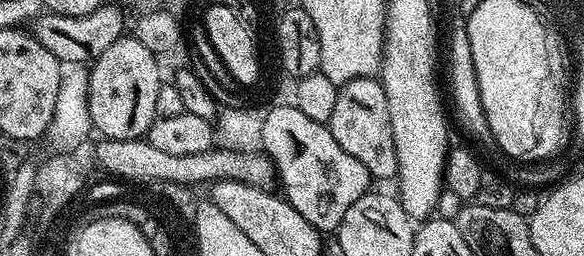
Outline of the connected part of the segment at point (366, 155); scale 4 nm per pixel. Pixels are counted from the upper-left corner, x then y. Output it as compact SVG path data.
M378 77L349 80L339 87L337 104L329 123L333 140L361 160L372 179L394 179L397 175L397 148L393 148L393 128L389 124L389 102L385 100L385 88Z

